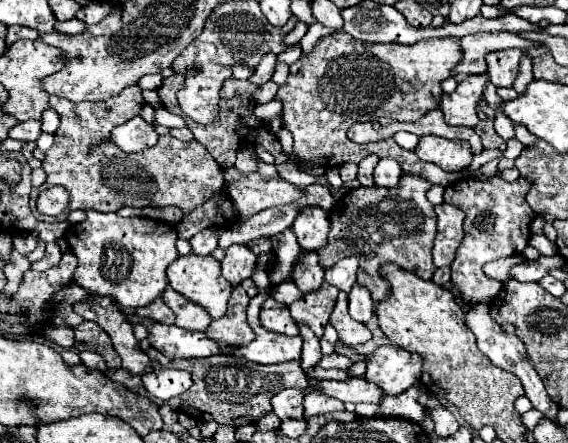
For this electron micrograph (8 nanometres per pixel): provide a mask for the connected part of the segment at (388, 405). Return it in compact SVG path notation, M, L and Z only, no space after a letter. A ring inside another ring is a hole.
M417 381L413 387L409 387L407 393L397 396L384 395L381 401L381 409L378 411L380 417L407 417L409 421L415 421L423 425L425 421L425 409L419 405L419 395L425 393L425 385Z

